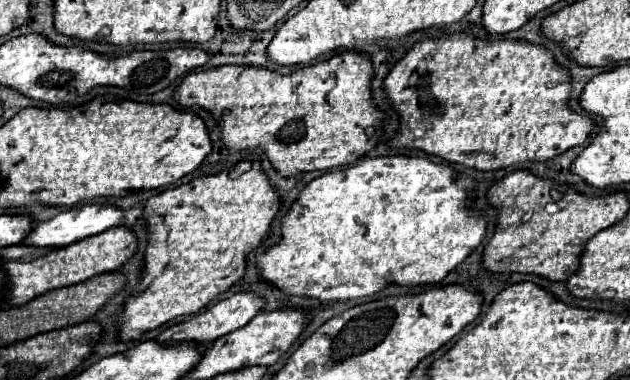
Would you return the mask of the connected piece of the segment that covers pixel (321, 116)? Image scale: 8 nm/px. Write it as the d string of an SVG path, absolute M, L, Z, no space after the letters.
M346 50L332 58L298 68L286 76L264 66L216 66L204 72L188 74L176 88L174 98L182 106L202 106L222 124L222 140L230 152L262 148L282 176L294 176L310 170L332 170L354 164L378 144L378 136L370 136L368 128L382 118L380 108L372 102L374 66L370 54Z

